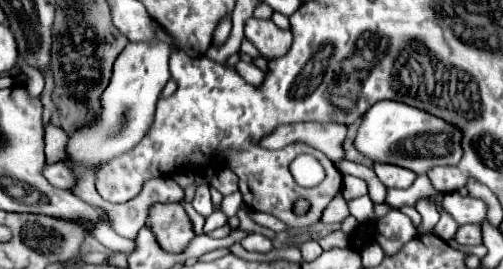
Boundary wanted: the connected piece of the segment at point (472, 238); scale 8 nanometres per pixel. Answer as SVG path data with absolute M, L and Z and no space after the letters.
M480 225L460 227L458 233L454 235L454 239L462 245L482 245L482 229L480 229Z

